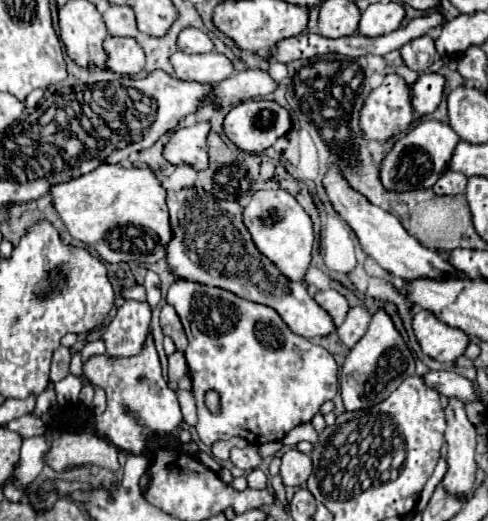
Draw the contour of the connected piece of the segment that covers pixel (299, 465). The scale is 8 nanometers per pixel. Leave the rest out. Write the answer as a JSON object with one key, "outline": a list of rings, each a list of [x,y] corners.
{"outline":[[[296,448],[286,450],[282,456],[282,466],[280,466],[280,478],[284,486],[304,486],[308,476],[312,474],[312,460],[310,456],[298,452]]]}

